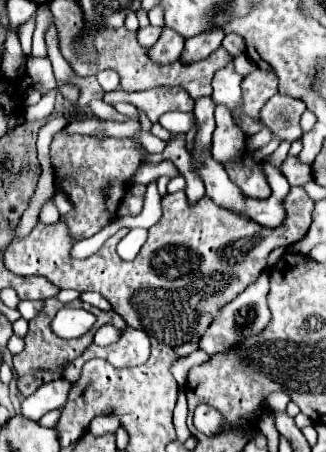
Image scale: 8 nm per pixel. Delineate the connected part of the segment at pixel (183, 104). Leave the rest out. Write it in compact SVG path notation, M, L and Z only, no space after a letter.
M160 86L160 88L152 88L152 90L142 90L142 92L112 90L112 92L106 92L102 96L102 100L110 106L114 106L118 102L128 102L128 104L136 106L138 110L146 112L150 122L158 122L158 118L164 112L192 112L194 110L194 100L180 86L174 86L174 88Z

